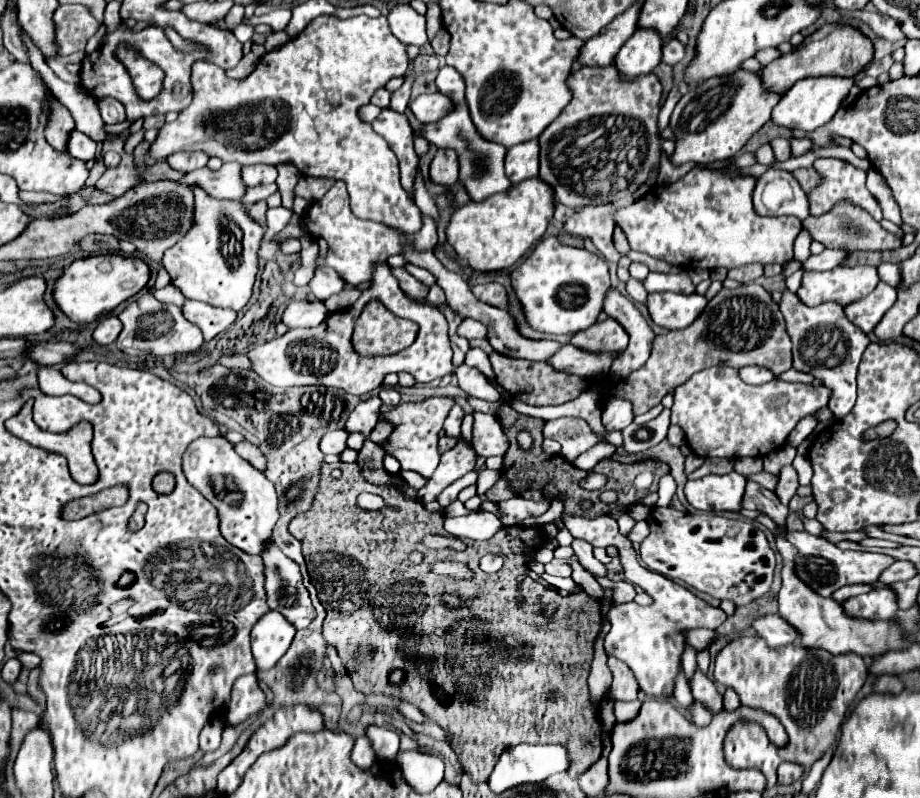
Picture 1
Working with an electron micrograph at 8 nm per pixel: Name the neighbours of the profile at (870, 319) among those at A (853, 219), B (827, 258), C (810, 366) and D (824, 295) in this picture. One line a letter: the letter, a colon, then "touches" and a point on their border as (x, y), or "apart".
A: apart
B: apart
C: touches (853, 322)
D: touches (863, 296)

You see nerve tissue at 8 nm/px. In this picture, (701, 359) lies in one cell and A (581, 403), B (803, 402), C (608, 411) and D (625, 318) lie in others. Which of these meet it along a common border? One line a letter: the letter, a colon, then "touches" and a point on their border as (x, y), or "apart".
A: touches (599, 395)
B: touches (705, 368)
C: touches (623, 399)
D: touches (642, 365)

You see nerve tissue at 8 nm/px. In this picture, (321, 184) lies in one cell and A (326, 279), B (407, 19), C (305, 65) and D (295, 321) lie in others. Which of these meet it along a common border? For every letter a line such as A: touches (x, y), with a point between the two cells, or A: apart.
A: apart
B: apart
C: touches (318, 177)
D: apart

